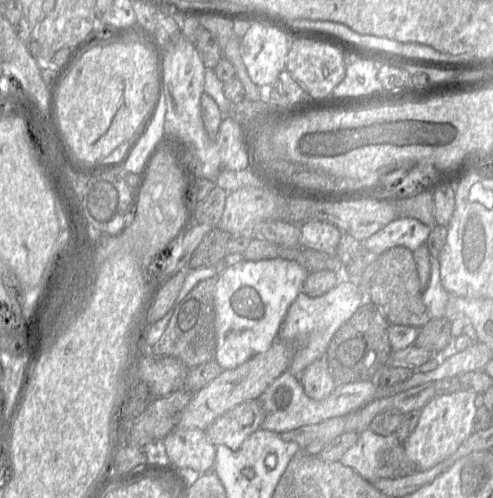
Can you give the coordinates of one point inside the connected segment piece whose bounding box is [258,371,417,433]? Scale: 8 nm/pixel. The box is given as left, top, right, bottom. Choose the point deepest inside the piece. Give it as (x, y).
(287, 407)

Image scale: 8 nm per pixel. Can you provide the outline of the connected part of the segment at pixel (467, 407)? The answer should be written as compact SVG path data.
M472 391L440 395L421 410L417 427L403 442L405 458L413 469L424 471L433 468L454 454L460 445L476 431L476 396L477 394Z

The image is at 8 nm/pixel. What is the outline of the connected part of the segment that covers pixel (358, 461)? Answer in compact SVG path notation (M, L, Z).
M369 429L359 433L354 446L340 458L341 464L353 468L368 481L396 478L395 468L384 462L384 452L394 446L393 437L381 436Z

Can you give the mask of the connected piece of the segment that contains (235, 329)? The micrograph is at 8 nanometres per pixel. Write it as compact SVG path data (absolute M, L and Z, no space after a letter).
M274 258L243 259L218 275L214 292L217 340L214 360L223 370L234 369L271 347L308 274L297 262Z

